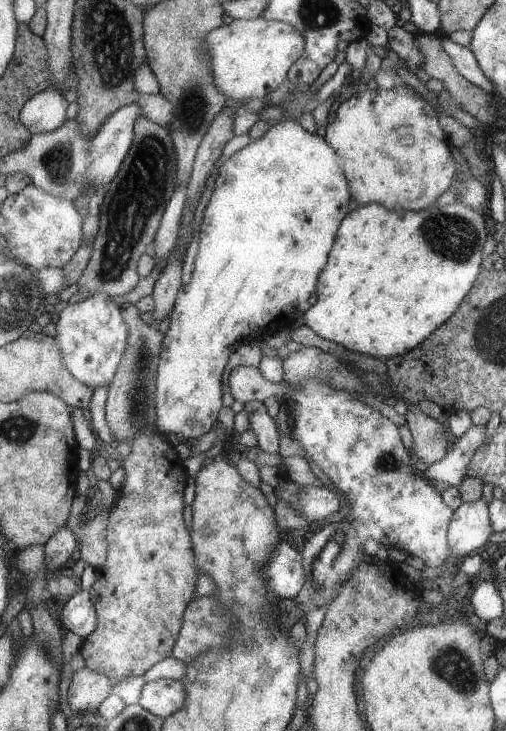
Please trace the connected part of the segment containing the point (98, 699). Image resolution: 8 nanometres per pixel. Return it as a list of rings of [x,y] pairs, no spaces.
[[[88,665],[73,672],[69,685],[68,700],[74,714],[82,714],[85,710],[96,714],[112,693],[112,680],[105,674],[92,670]]]

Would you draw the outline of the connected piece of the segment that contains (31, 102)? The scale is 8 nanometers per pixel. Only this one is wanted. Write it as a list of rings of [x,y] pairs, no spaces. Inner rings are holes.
[[[48,87],[24,103],[19,121],[32,134],[52,132],[66,120],[68,105],[62,92],[58,92],[54,87]]]

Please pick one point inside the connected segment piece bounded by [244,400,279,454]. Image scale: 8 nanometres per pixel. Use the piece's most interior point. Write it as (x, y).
(267, 434)

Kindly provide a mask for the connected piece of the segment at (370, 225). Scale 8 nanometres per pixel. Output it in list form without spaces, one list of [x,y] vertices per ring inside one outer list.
[[[380,203],[361,205],[350,211],[337,230],[328,264],[315,290],[317,301],[306,313],[304,325],[349,351],[375,359],[402,358],[457,312],[480,272],[486,238],[484,218],[464,203],[421,211],[391,211]]]

